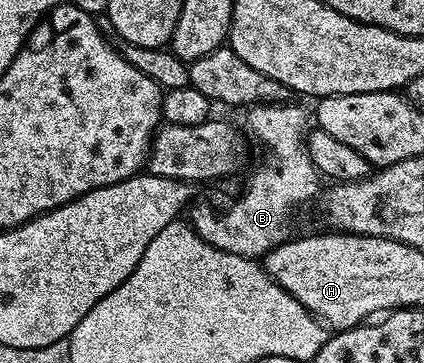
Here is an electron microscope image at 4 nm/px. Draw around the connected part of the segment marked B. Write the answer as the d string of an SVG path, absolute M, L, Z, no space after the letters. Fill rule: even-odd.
M291 102L256 103L246 108L242 126L267 152L263 155L263 163L257 164L255 172L248 177L243 196L233 200L224 211L215 212L209 204L198 202L190 208L191 230L209 245L225 253L258 260L292 238L291 218L295 210L320 194L321 176L307 152L309 111Z

